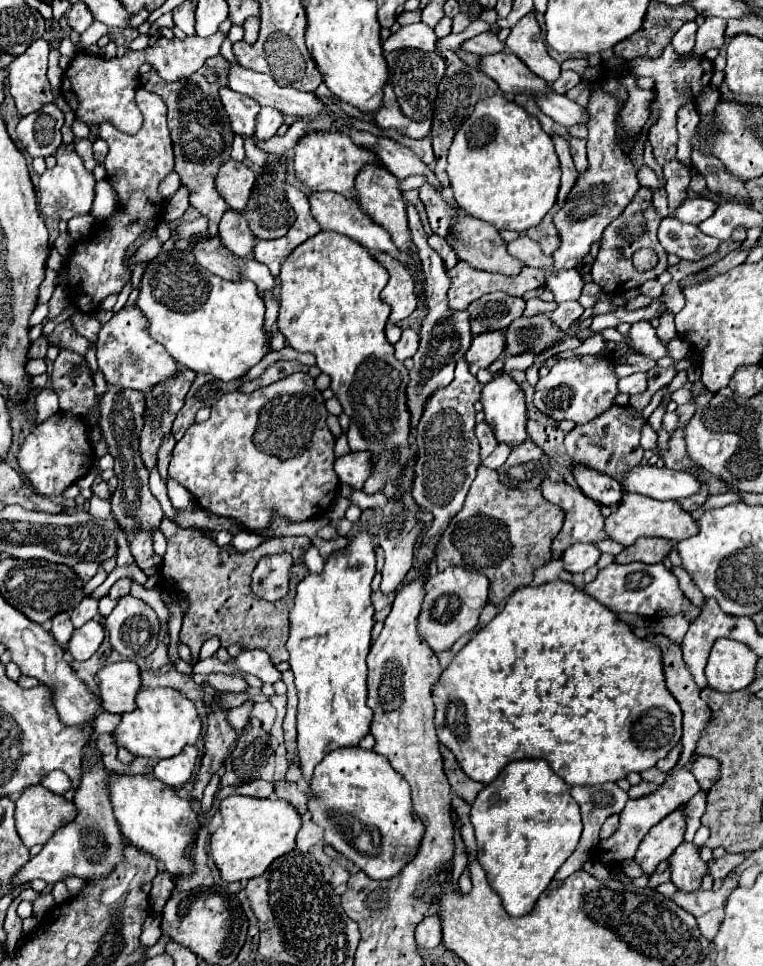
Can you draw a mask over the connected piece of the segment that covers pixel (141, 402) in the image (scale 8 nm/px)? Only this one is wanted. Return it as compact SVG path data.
M107 386L107 392L99 400L101 406L101 428L105 430L105 440L109 444L109 454L115 458L115 476L119 478L119 486L111 498L111 514L121 530L129 536L129 548L137 566L147 574L159 574L161 558L153 552L153 530L159 528L163 520L163 510L157 498L149 490L149 472L143 466L139 456L139 434L143 428L143 410L145 410L145 394L137 390L113 390Z

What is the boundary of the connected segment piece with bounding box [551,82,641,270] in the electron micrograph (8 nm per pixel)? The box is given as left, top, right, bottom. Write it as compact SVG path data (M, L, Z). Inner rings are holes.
M597 82L591 84L589 96L589 136L587 136L587 170L577 176L573 190L569 190L569 198L565 198L565 206L553 214L553 222L557 232L561 234L561 246L551 254L553 266L551 270L567 270L577 268L577 264L589 254L593 244L601 244L601 234L605 226L613 222L613 218L621 216L621 210L633 200L637 190L641 188L637 180L637 170L631 158L617 146L615 142L615 118L617 118L617 102L609 98L609 94L601 94L597 90Z

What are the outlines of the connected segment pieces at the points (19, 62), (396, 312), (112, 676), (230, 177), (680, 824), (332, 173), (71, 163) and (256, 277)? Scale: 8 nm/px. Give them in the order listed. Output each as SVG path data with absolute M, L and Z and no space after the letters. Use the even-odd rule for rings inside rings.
M41 38L33 42L25 54L15 56L9 66L5 84L21 116L37 112L43 104L53 100L47 80L47 54L49 44L45 38Z
M377 252L377 254L373 254L373 258L377 262L381 262L391 276L389 284L383 288L381 296L391 306L389 322L395 324L395 322L411 316L411 312L417 308L415 282L413 282L411 272L401 262L397 262L393 256L389 256L385 252Z
M115 662L97 672L103 710L125 714L135 710L135 698L141 690L141 672L135 662Z
M227 160L217 174L217 190L233 210L245 210L251 192L257 184L257 174L243 162Z
M685 806L667 814L661 824L655 824L639 844L635 860L643 866L645 874L653 874L655 866L667 860L673 850L683 842L685 834Z
M327 132L327 134L309 134L305 136L293 150L293 164L295 164L295 176L301 180L309 190L315 192L337 192L347 198L355 198L355 176L365 164L379 162L377 156L369 150L363 150L351 142L349 136Z
M63 148L57 150L57 166L45 170L39 180L39 210L45 218L69 222L75 216L87 216L91 212L91 204L95 200L95 178L89 170L85 170L83 160L77 152L67 152Z
M195 234L189 242L189 252L195 254L199 266L223 280L251 280L259 292L267 292L275 286L275 278L265 264L259 264L253 258L237 258L235 254L229 254L219 236L211 238Z

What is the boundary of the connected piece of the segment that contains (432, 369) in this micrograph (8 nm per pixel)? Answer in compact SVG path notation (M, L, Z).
M407 204L407 216L409 216L409 230L413 236L413 244L417 246L419 252L419 260L423 264L423 274L425 274L425 302L429 304L429 314L423 320L423 328L421 328L421 344L419 350L413 356L415 366L411 368L411 380L407 386L407 404L409 404L409 412L411 412L411 426L415 428L421 412L423 412L423 404L427 400L427 396L439 388L439 386L447 386L453 380L453 370L455 370L455 362L467 352L469 344L471 344L471 330L469 330L469 312L451 312L447 306L447 290L449 290L449 276L445 270L445 264L441 260L441 256L427 244L427 234L421 226L419 214L415 210L413 204Z

